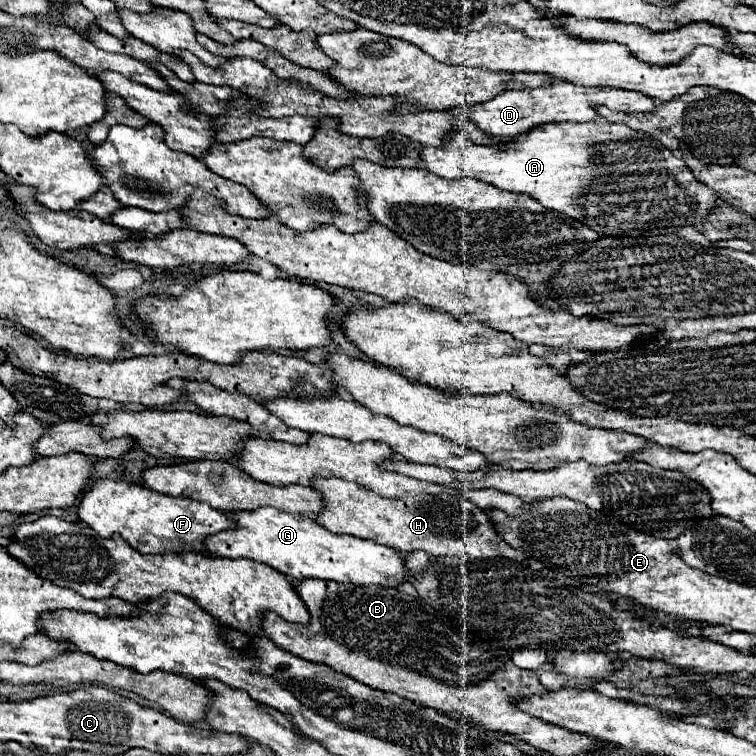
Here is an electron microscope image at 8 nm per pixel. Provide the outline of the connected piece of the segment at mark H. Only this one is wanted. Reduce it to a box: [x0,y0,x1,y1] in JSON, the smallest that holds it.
[311,478,523,562]

